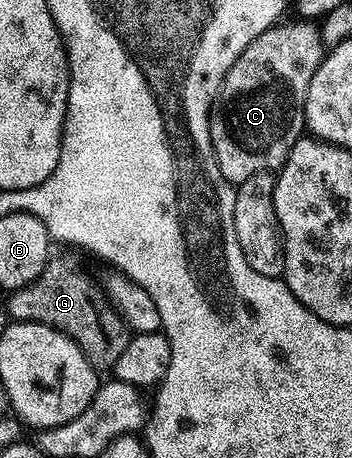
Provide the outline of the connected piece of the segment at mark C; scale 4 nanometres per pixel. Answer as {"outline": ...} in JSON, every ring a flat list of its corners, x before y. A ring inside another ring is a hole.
{"outline":[[293,18,290,24,285,23,278,22,263,30,239,54,219,94,219,104,225,113,217,110,210,117,217,161,234,186,247,182,251,174,280,169,289,157,291,146,306,131,305,95,327,48,321,42,321,29,316,23,305,18]]}

